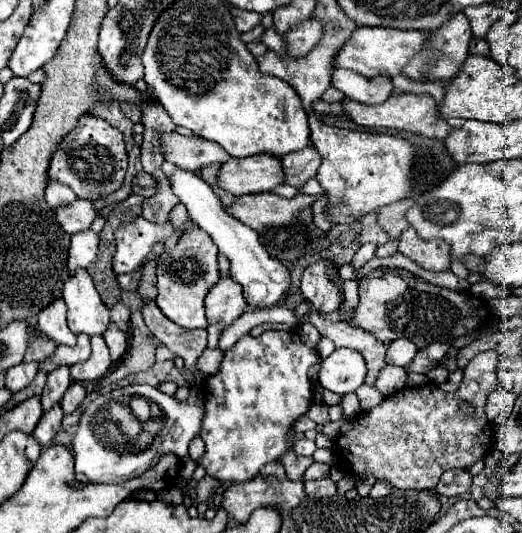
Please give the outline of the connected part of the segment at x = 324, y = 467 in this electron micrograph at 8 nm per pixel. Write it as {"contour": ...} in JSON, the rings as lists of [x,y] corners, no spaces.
{"contour":[[[314,462],[306,474],[304,474],[304,480],[314,480],[314,478],[324,478],[328,476],[328,470],[330,470],[330,464],[320,464],[320,462]]]}

